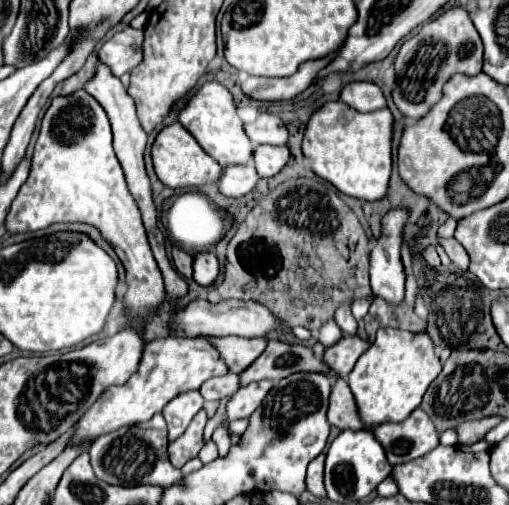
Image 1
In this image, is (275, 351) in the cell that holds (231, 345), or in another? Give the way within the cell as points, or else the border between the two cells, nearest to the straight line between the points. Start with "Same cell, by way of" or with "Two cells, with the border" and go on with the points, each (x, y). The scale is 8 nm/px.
Two cells, with the border (238, 375), (250, 364), (253, 364), (260, 354), (264, 353), (269, 338)

